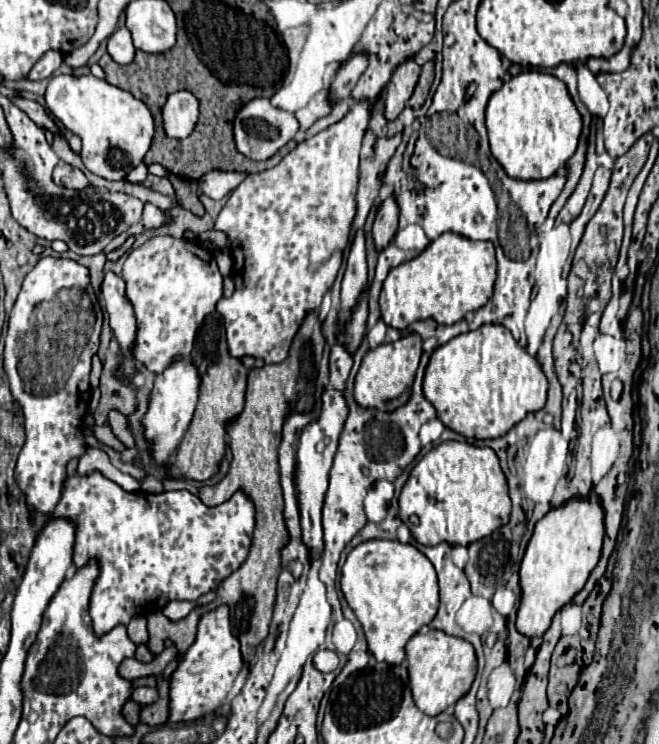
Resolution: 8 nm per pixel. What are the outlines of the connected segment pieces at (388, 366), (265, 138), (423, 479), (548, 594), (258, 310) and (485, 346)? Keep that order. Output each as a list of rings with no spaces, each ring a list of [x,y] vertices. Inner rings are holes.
[[[410,333],[398,339],[396,343],[388,343],[388,345],[384,343],[384,345],[378,345],[376,349],[370,349],[364,355],[360,371],[356,375],[356,383],[354,383],[356,403],[360,407],[370,407],[370,409],[388,411],[388,413],[402,407],[412,395],[412,383],[420,363],[420,355],[422,355],[422,339],[416,333]]]
[[[260,97],[260,99],[252,99],[250,103],[246,103],[236,119],[234,119],[234,137],[236,137],[236,147],[242,155],[246,155],[248,159],[254,161],[266,161],[270,159],[280,147],[284,147],[288,141],[294,139],[298,131],[298,121],[292,113],[276,109],[270,105],[268,99]]]
[[[444,441],[432,451],[428,451],[422,461],[410,471],[410,477],[400,493],[400,519],[412,531],[412,537],[420,545],[438,545],[442,541],[450,545],[470,545],[482,537],[488,537],[498,527],[510,521],[510,497],[508,497],[508,483],[500,469],[498,457],[490,447],[474,447],[464,441]],[[418,517],[418,523],[412,521]]]
[[[574,497],[564,505],[550,509],[534,527],[532,539],[520,563],[522,599],[518,607],[516,629],[526,637],[544,635],[554,613],[572,601],[584,587],[590,571],[596,567],[604,539],[604,507],[592,497]]]
[[[356,103],[352,111],[346,113],[346,117],[334,125],[330,125],[328,129],[316,133],[314,137],[302,141],[296,149],[292,149],[276,167],[272,169],[266,169],[262,173],[252,173],[248,175],[228,197],[224,209],[220,211],[218,219],[216,219],[216,225],[214,229],[216,231],[222,231],[228,235],[228,249],[230,249],[230,255],[234,259],[234,267],[232,267],[232,279],[234,279],[234,293],[232,297],[228,299],[220,299],[216,309],[218,313],[224,317],[224,327],[226,327],[226,339],[228,339],[228,351],[232,357],[258,357],[258,359],[264,359],[264,363],[280,363],[288,357],[288,349],[290,349],[290,343],[296,335],[296,331],[300,329],[304,317],[308,313],[314,313],[318,311],[320,303],[322,303],[322,297],[326,295],[326,291],[332,287],[336,275],[338,275],[338,269],[342,265],[342,253],[348,245],[348,237],[350,237],[350,227],[352,227],[352,221],[356,217],[356,189],[358,189],[358,157],[360,157],[360,147],[362,147],[362,137],[366,133],[366,127],[368,127],[368,121],[370,121],[370,105],[368,103]]]
[[[482,325],[440,345],[426,367],[424,395],[434,405],[438,419],[466,439],[496,439],[506,435],[528,413],[546,403],[548,379],[536,357],[518,347],[502,325]]]

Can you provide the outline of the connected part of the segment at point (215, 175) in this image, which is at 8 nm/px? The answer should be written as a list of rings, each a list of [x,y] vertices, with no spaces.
[[[210,171],[198,179],[200,191],[210,199],[226,197],[246,175],[242,173],[228,173],[228,171]]]

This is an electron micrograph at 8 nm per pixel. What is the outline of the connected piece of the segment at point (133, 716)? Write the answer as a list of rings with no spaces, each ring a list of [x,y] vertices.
[[[132,699],[122,709],[122,713],[124,713],[124,717],[128,719],[130,725],[138,725],[140,723],[140,711],[142,711],[142,705],[136,703],[136,701],[132,701]]]

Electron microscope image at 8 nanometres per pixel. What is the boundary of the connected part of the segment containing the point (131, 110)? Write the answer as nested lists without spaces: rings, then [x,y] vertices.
[[[54,75],[44,97],[48,111],[82,139],[80,157],[88,171],[110,181],[122,181],[142,163],[154,135],[154,119],[148,107],[128,91],[96,79],[94,75]]]

